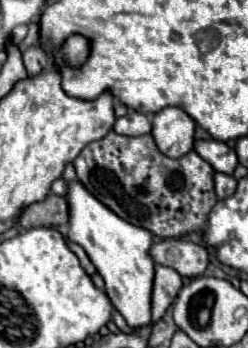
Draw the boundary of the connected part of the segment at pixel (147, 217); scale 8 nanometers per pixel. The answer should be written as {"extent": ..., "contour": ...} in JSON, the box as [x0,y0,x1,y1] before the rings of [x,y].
{"extent":[74,130,218,240],"contour":[[[110,130],[102,140],[88,144],[80,152],[80,156],[74,160],[74,168],[78,174],[78,182],[82,182],[94,198],[98,198],[126,222],[142,226],[162,240],[180,238],[190,232],[200,232],[206,226],[210,208],[218,202],[214,192],[214,168],[208,162],[204,162],[196,152],[188,152],[186,156],[176,160],[162,156],[150,134],[120,136],[114,130]]]}

